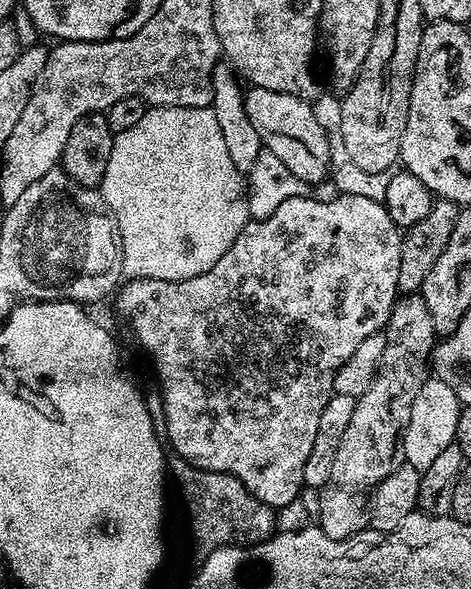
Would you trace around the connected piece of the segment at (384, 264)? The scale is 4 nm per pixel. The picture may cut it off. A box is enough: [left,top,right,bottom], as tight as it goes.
[115,195,402,510]

